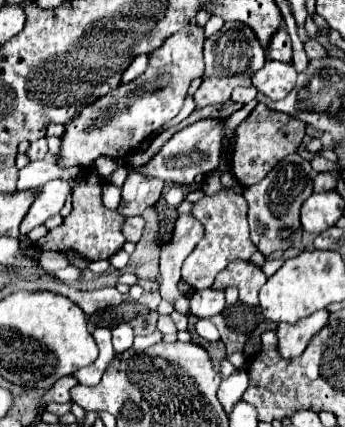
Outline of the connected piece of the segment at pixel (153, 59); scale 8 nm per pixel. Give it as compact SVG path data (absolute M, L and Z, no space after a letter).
M187 25L149 55L149 67L141 77L127 85L119 85L93 105L87 105L81 115L67 125L67 133L61 139L63 159L59 167L91 167L101 155L123 159L155 129L173 119L183 107L191 81L203 77L203 41L203 27Z

